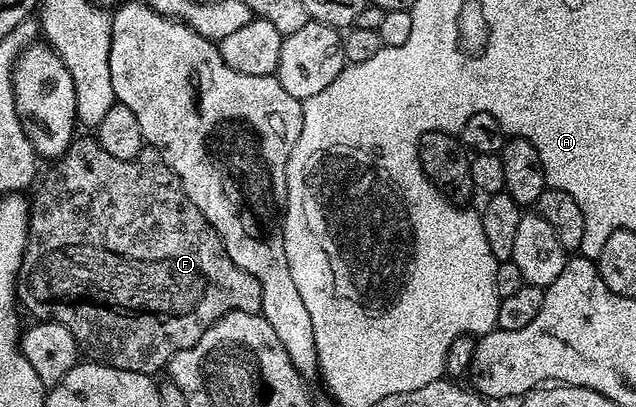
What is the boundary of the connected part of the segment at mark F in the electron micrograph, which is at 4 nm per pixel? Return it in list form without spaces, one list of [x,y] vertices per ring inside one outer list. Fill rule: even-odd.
[[[94,137],[88,139],[73,138],[73,141],[63,155],[51,164],[52,167],[39,180],[35,188],[36,196],[30,199],[30,218],[28,221],[28,244],[22,257],[20,266],[20,277],[16,280],[16,294],[19,302],[29,311],[36,315],[37,320],[51,321],[66,325],[70,333],[74,333],[77,344],[89,360],[105,363],[107,367],[114,369],[126,369],[134,373],[155,376],[156,371],[163,372],[167,368],[168,362],[174,358],[179,351],[185,351],[199,341],[202,333],[210,329],[226,313],[231,311],[241,311],[242,313],[260,314],[262,309],[262,285],[246,269],[234,265],[230,261],[230,253],[226,253],[222,237],[202,217],[202,209],[190,201],[186,189],[182,185],[180,178],[166,165],[166,161],[158,152],[150,146],[144,146],[138,153],[138,157],[133,159],[115,159],[102,149],[102,145]]]

